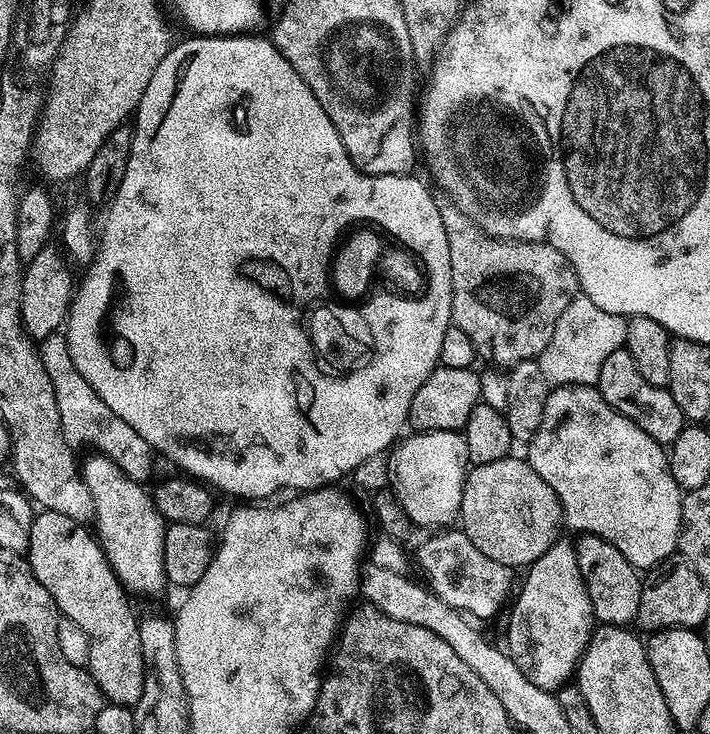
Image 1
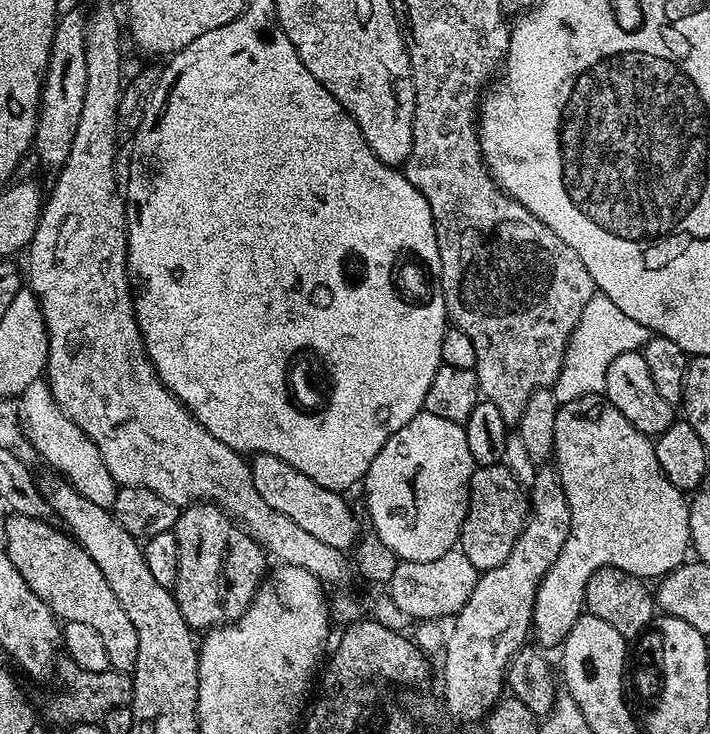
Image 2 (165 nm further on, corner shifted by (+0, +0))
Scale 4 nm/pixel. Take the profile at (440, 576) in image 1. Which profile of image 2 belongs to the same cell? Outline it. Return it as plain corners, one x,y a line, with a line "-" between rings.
459,550
442,554
442,558
434,558
434,562
399,561
394,574
386,585
387,595
391,596
394,606
402,610
411,621
436,622
439,616
455,617
456,613
466,606
470,594
474,594
474,586
478,582
480,572

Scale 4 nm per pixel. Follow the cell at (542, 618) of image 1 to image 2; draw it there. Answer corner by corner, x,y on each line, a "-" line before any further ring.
603,395
574,398
574,402
566,402
560,405
558,418
554,418
552,460
554,461
558,478
562,482
562,490
566,494
566,502
570,506
570,534
566,538
566,546
562,546
562,554
558,554
554,566
550,566
546,578
542,578
542,582
538,586
536,601
534,602
530,632
534,640
536,636
537,642
544,648
552,648
555,644
556,647
563,645
565,638
568,637
570,630
574,626
574,622
578,622
578,618
585,611
584,591
586,590
586,582
590,582
590,574
594,574
594,570
599,568
617,568
618,570
626,570
638,577
656,576
655,578
663,578
669,572
685,563
687,556
684,555
689,555
690,541
692,539
690,518
688,517
689,501
686,499
685,493
679,492
666,478
666,474
662,474
662,466
658,466
658,454
656,453
655,443
646,434
634,430
634,426
630,426
630,422
626,422
626,418
622,418
622,414
618,414
616,407

